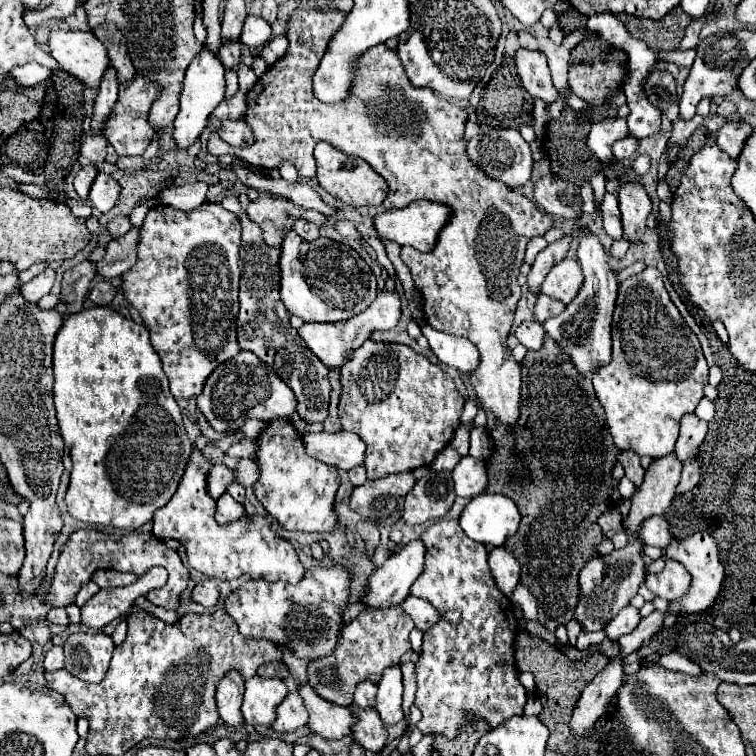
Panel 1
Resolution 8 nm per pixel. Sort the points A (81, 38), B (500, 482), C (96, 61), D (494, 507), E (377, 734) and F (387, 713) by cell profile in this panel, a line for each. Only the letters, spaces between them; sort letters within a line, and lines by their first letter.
A C
B
D
E
F

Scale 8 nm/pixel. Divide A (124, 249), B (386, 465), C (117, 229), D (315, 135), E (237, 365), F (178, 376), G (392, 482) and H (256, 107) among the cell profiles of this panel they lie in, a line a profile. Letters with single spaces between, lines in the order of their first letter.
A
B
C
D H
E
F
G

